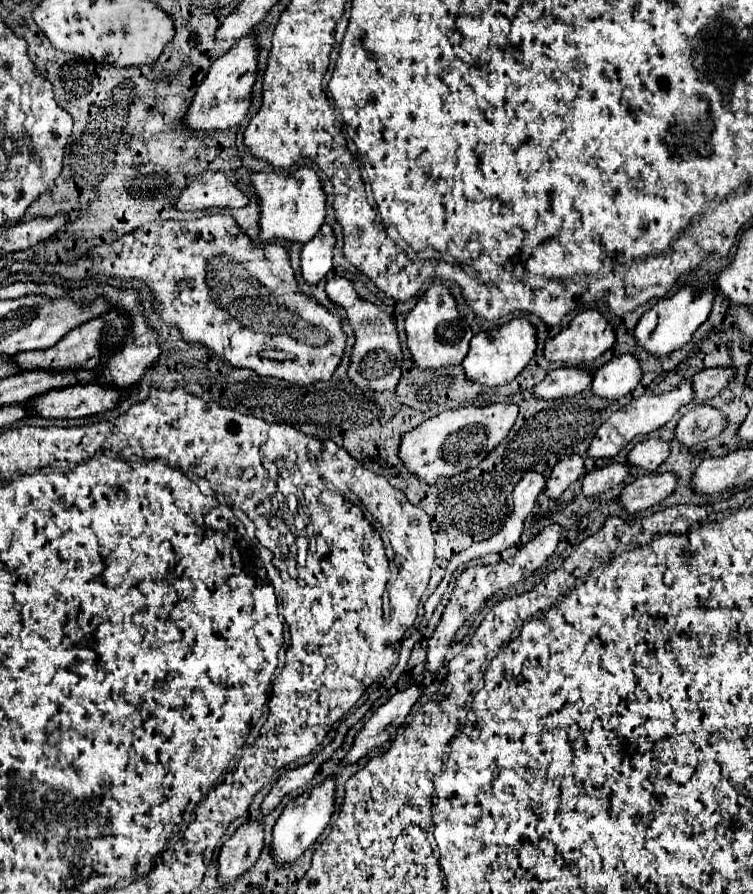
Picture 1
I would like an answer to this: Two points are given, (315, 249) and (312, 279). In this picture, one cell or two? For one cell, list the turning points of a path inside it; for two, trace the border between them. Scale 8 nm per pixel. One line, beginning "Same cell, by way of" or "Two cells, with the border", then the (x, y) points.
Same cell, by way of (315, 264)

